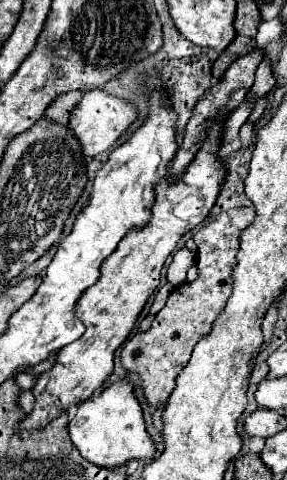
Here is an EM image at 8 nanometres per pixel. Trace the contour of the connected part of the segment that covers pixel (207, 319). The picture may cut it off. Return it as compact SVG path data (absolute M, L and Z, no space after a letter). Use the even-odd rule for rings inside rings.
M231 208L221 212L213 222L205 224L193 234L193 242L199 246L195 256L195 266L199 276L195 282L183 282L177 286L167 304L157 312L151 330L137 332L131 340L125 342L121 350L121 362L129 372L137 372L143 378L143 388L149 404L157 408L157 404L165 404L169 392L175 388L177 374L189 362L195 340L203 336L203 332L211 332L211 324L215 316L223 310L227 296L231 294L231 272L235 268L235 256L239 250L239 236L255 218L253 208Z

